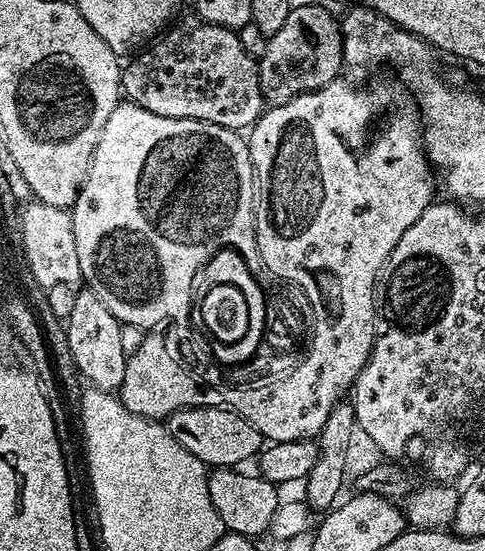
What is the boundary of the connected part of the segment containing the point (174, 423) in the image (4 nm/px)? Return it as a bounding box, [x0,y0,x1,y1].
[167,405,263,467]

